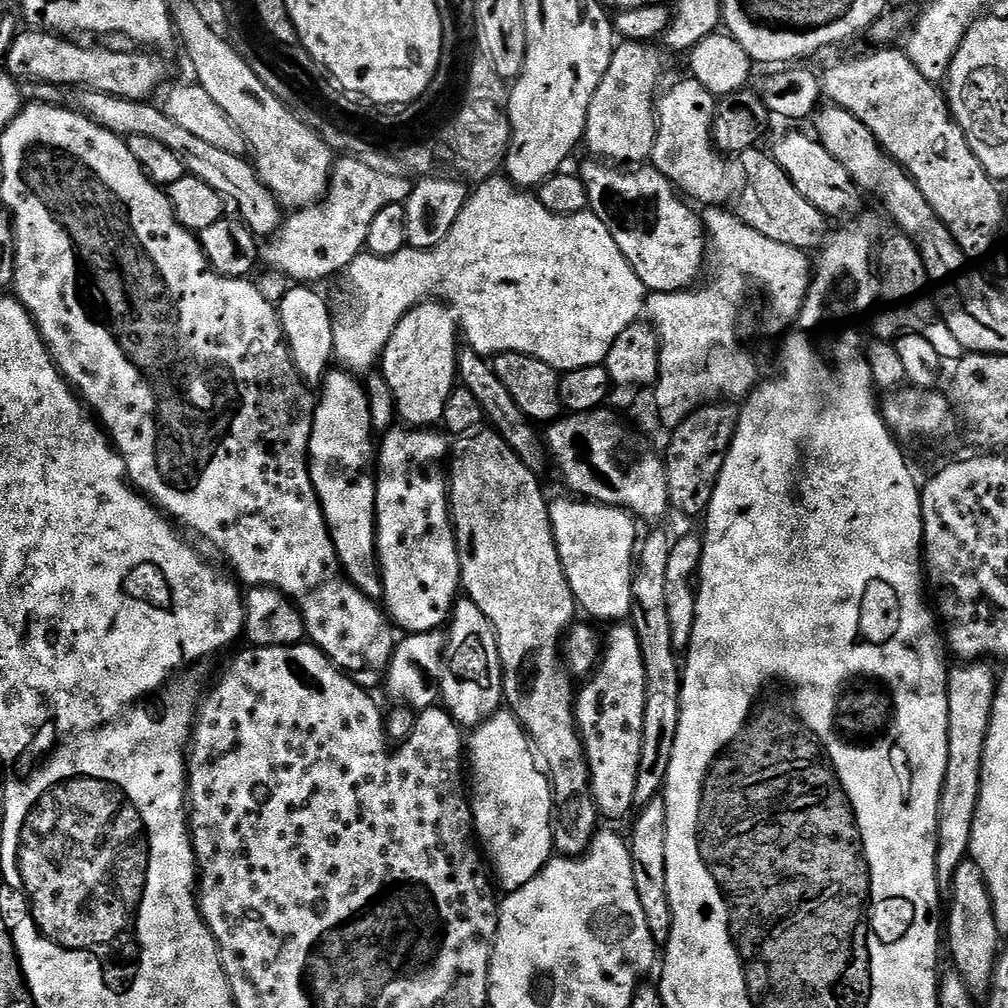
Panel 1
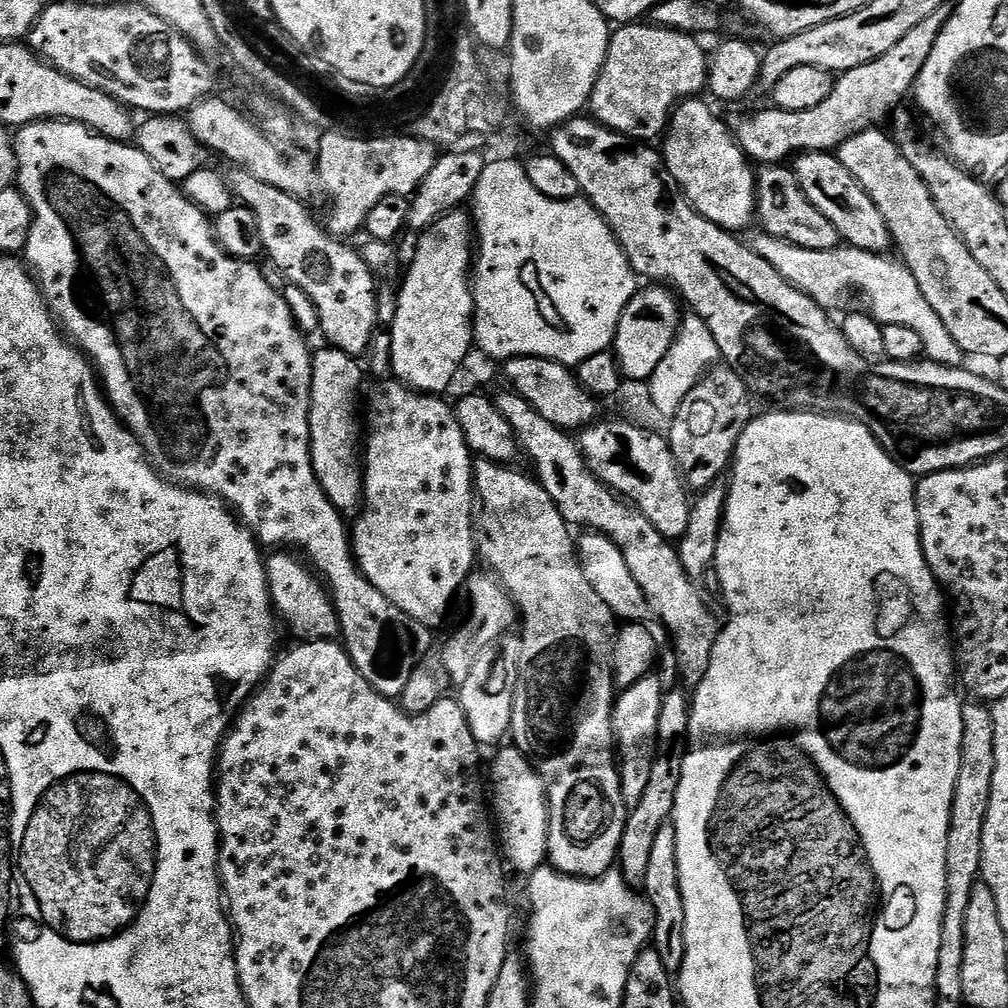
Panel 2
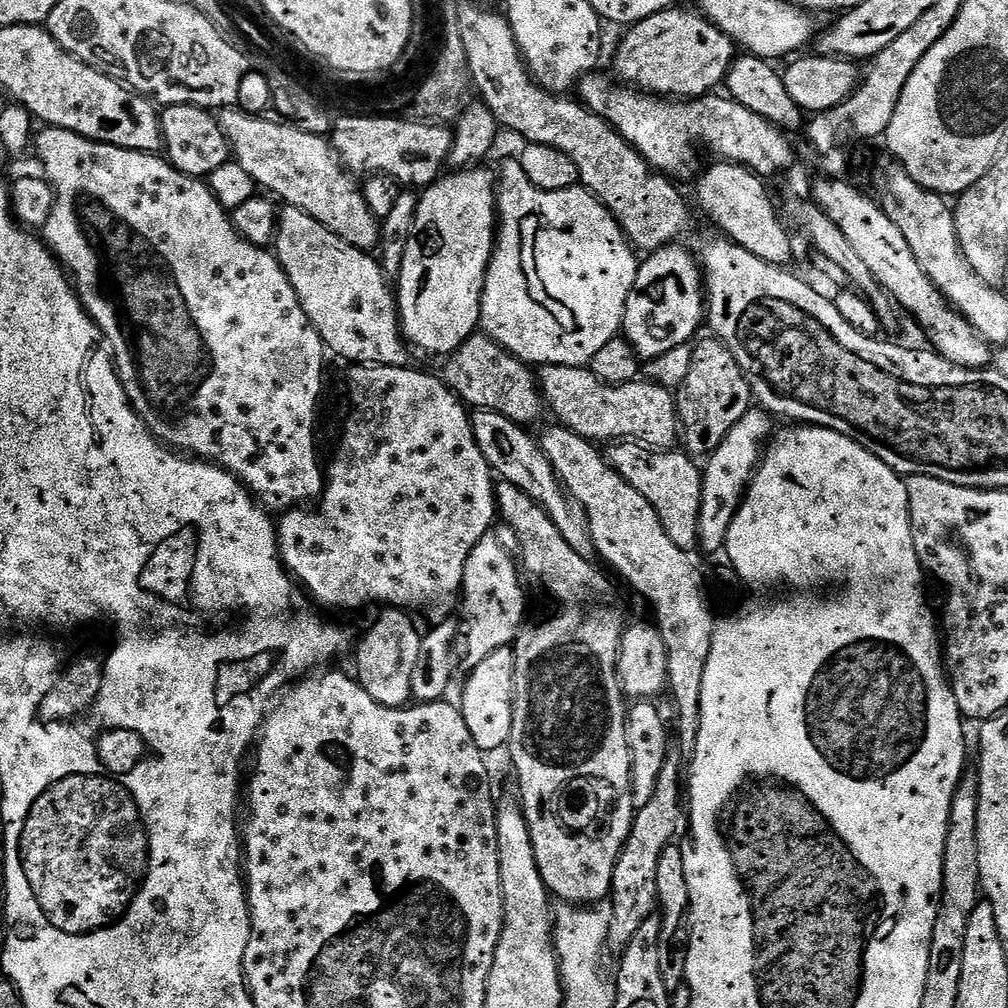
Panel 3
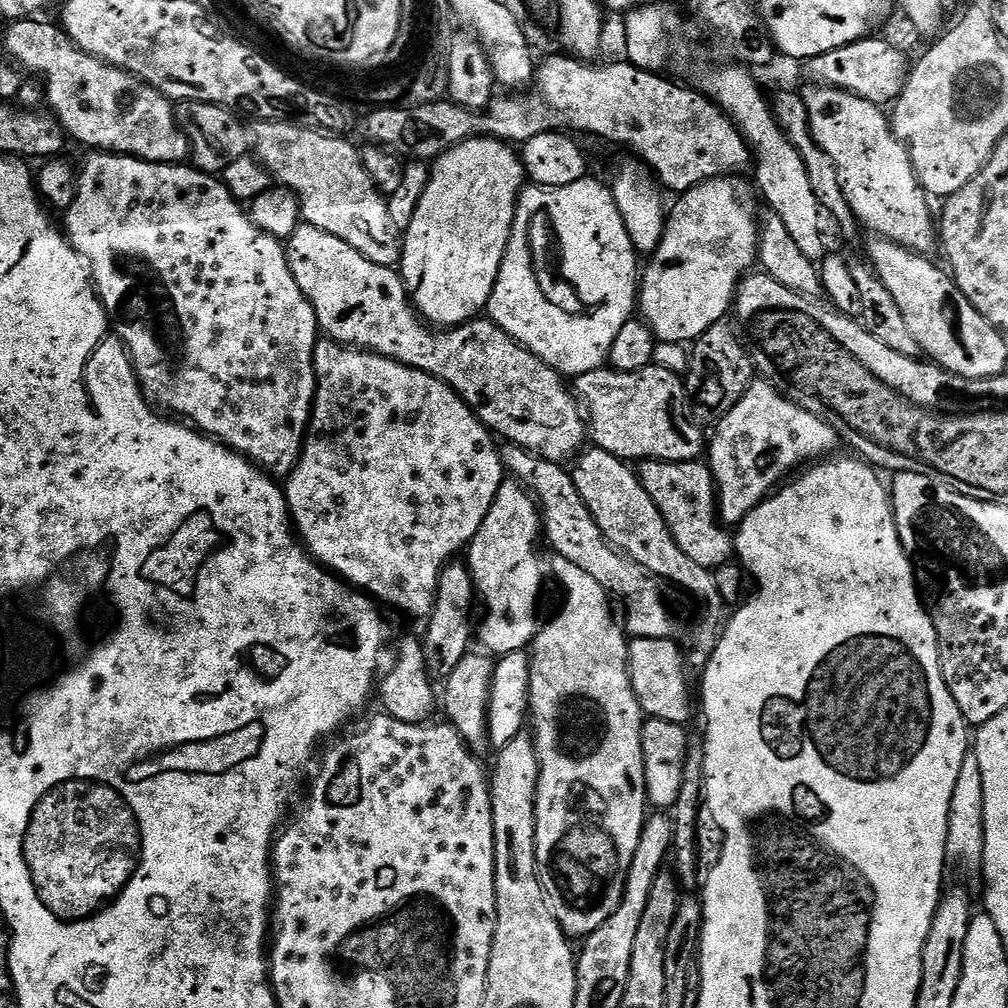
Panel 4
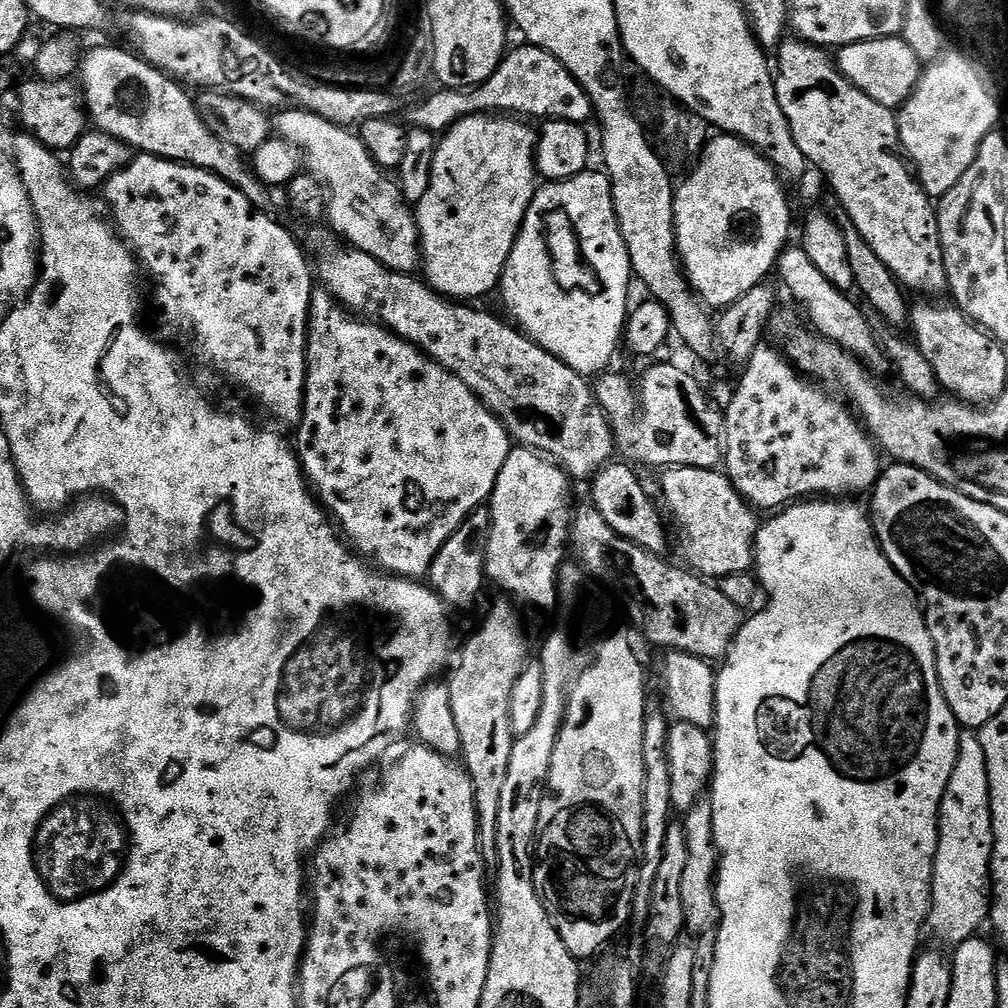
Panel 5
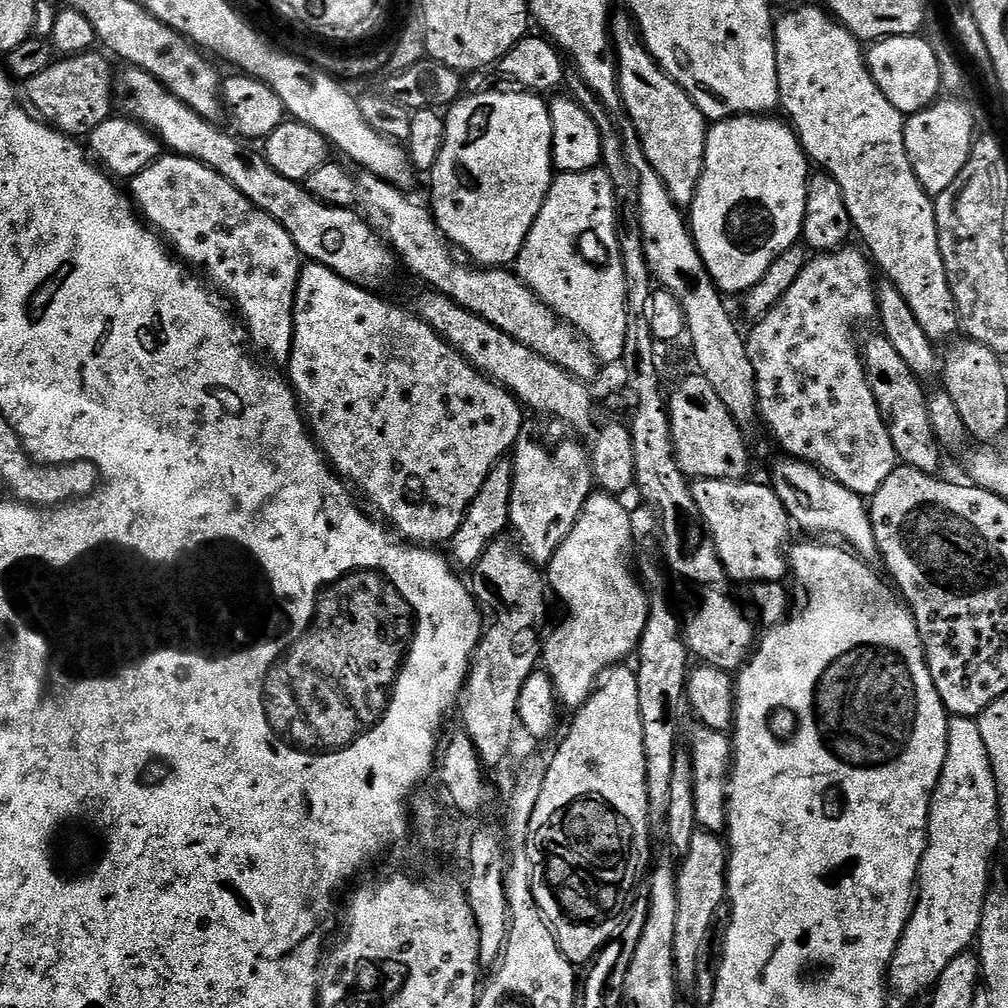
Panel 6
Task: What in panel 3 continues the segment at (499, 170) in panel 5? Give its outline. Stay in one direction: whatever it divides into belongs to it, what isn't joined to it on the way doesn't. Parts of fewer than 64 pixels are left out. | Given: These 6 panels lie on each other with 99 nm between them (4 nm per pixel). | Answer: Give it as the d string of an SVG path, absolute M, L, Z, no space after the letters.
M473 166L445 175L423 189L414 218L412 237L406 242L406 254L398 273L398 307L405 341L413 349L421 348L432 356L447 358L462 347L480 328L480 307L492 252L498 231L498 180L484 169Z

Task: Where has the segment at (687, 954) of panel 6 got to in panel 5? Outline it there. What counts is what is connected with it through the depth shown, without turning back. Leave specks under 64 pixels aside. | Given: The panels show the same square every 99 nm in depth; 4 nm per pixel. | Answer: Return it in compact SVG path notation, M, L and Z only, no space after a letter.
M701 798L683 817L686 846L689 850L686 870L682 874L682 910L684 911L684 926L689 933L704 932L711 929L718 920L716 907L716 878L718 875L718 837L714 834L712 825L712 801Z

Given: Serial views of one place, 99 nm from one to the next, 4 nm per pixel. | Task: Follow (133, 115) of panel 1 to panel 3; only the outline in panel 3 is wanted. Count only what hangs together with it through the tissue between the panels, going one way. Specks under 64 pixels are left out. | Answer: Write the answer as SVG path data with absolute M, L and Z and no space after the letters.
M285 207L278 216L274 255L284 273L290 278L302 310L306 310L306 318L310 318L310 322L324 339L325 349L331 355L333 352L344 360L352 360L348 362L356 366L409 367L410 348L400 326L398 296L393 285L392 288L388 285L389 277L375 255L338 238L338 234L322 226L322 222L318 222L310 214L289 207Z

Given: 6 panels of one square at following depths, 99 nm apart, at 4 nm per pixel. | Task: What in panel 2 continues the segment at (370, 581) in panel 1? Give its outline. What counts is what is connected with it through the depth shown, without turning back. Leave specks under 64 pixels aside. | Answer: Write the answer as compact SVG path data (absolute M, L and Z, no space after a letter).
M331 346L323 347L313 353L311 366L311 464L315 477L332 504L341 513L349 514L361 505L363 499L356 402L364 370L355 357Z

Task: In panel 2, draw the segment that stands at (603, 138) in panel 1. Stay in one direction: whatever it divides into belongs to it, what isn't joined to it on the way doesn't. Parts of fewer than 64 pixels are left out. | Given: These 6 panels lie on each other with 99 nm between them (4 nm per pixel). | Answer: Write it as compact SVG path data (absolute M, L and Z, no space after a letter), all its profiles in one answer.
M633 22L630 24L625 24L623 26L617 27L608 37L608 53L606 54L606 62L602 66L600 71L600 76L596 80L596 85L592 91L592 99L590 101L590 116L591 119L595 120L596 123L602 125L603 128L609 128L614 130L621 138L630 139L632 142L652 142L652 139L657 136L657 138L663 137L665 135L666 129L670 123L670 117L677 104L681 100L691 100L693 98L699 97L701 93L709 87L708 85L708 67L709 67L709 53L706 51L704 53L704 48L699 44L697 37L695 35L686 32L675 32L669 28L657 28L648 22Z

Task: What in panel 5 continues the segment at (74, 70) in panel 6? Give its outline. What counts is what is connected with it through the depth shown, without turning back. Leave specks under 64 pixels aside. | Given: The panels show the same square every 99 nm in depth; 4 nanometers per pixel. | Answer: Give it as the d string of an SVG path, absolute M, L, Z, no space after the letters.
M31 79L22 86L20 84L15 91L7 92L2 97L2 104L8 108L16 107L16 116L20 119L19 127L33 136L39 144L45 144L57 154L67 153L86 131L86 112L82 107L82 93L71 79L58 81Z

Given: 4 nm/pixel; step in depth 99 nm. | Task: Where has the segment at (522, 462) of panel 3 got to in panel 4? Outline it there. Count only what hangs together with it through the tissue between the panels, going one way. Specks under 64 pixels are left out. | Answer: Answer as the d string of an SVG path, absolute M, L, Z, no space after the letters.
M505 443L501 447L500 458L505 471L532 493L542 513L543 535L547 543L548 540L552 543L555 555L566 562L574 562L574 566L590 574L598 586L605 588L619 603L620 600L624 603L623 615L626 617L629 637L671 637L672 616L664 609L664 596L656 589L657 581L648 575L647 570L608 543L590 510L586 510L582 494L578 494L571 473L563 465L542 459L516 444Z

